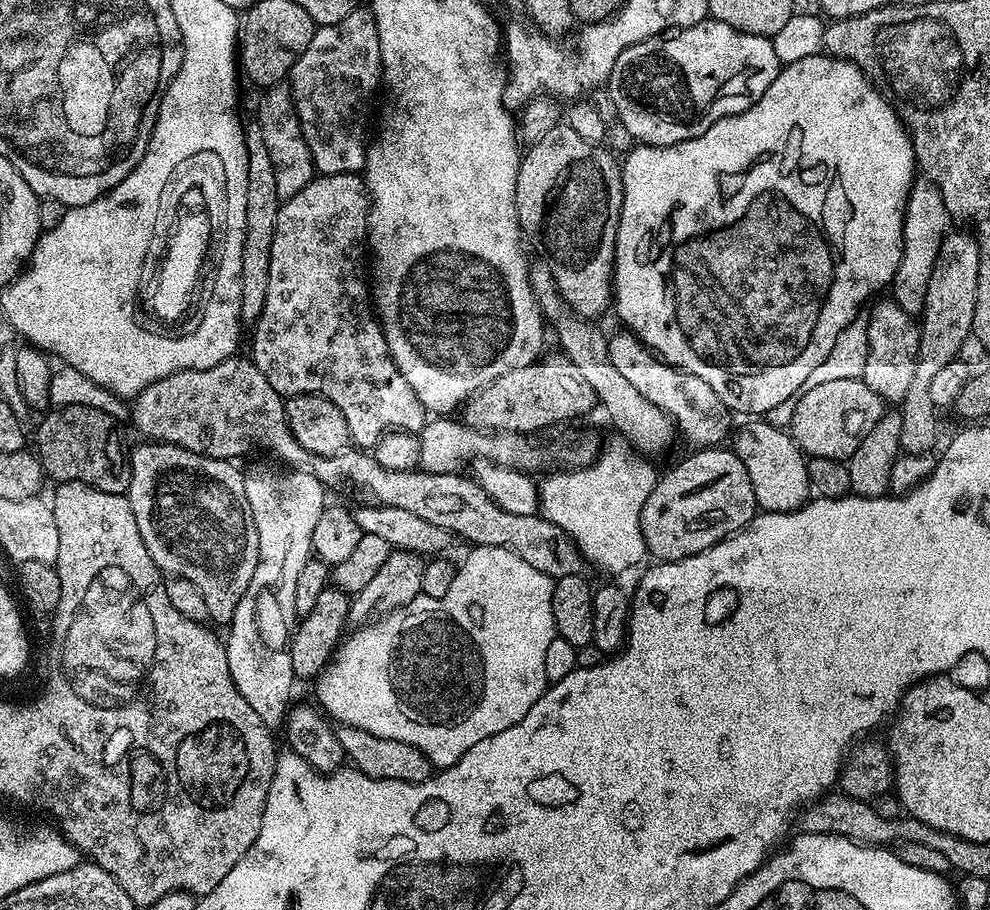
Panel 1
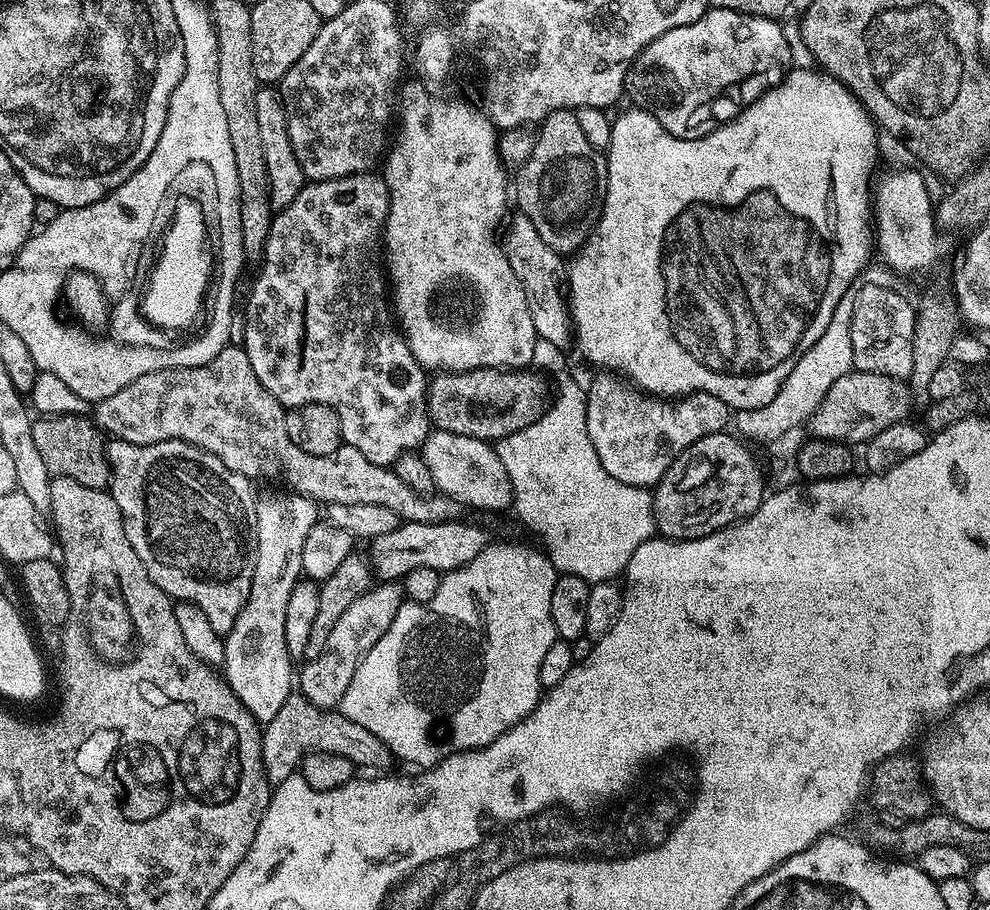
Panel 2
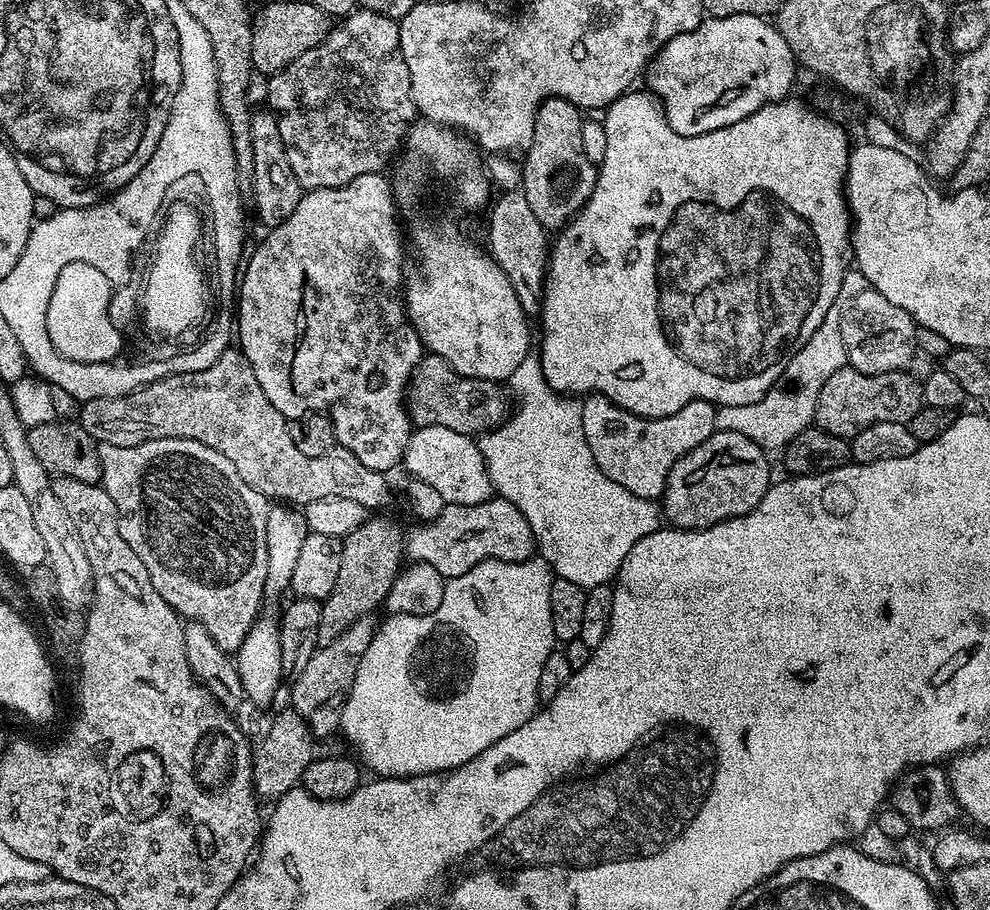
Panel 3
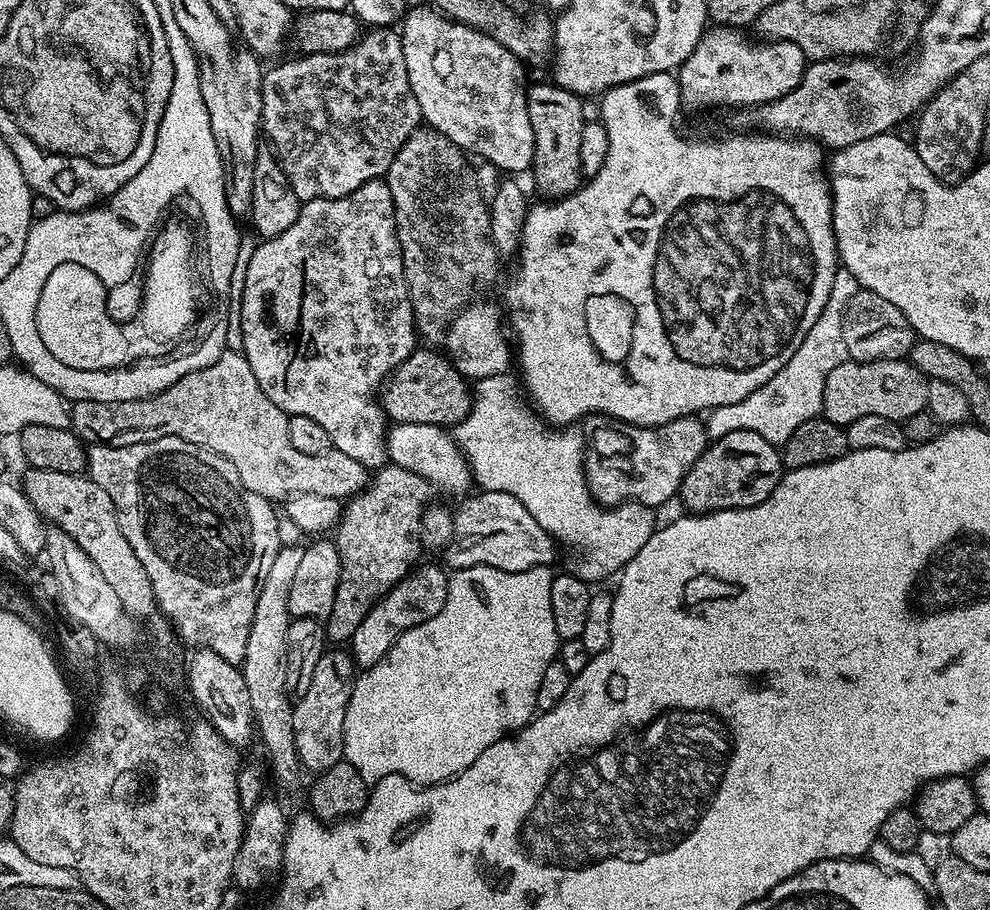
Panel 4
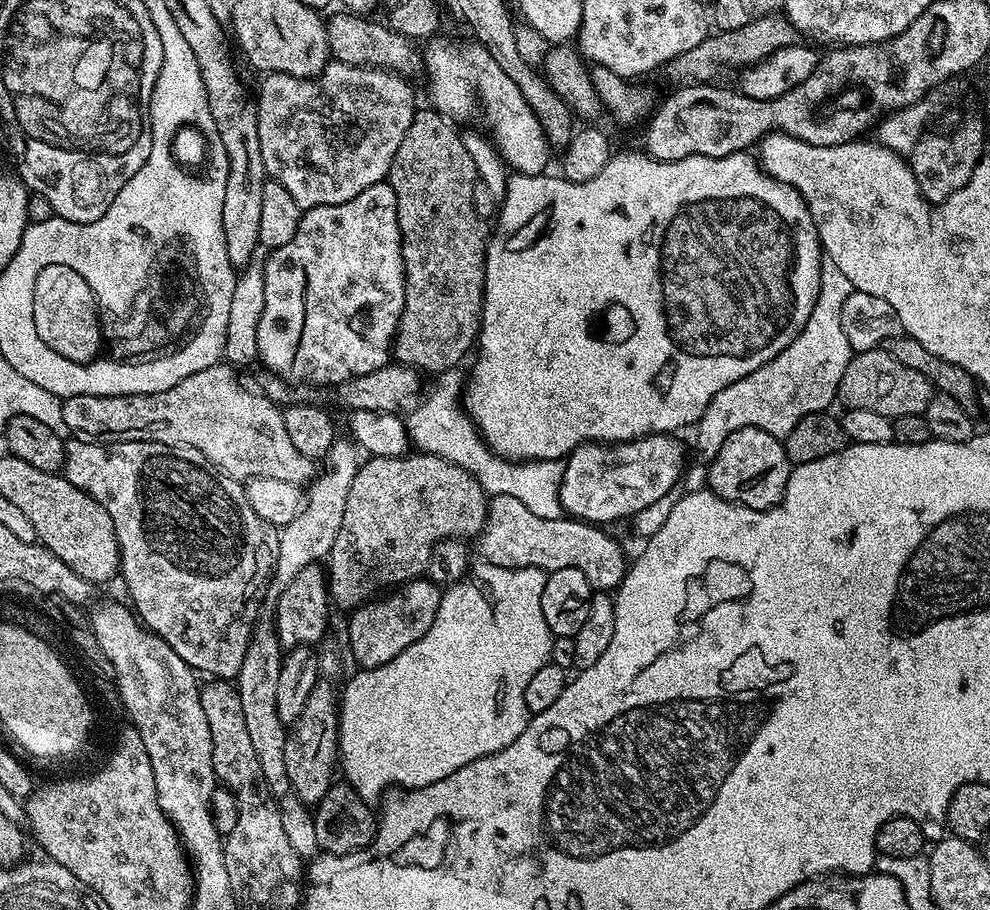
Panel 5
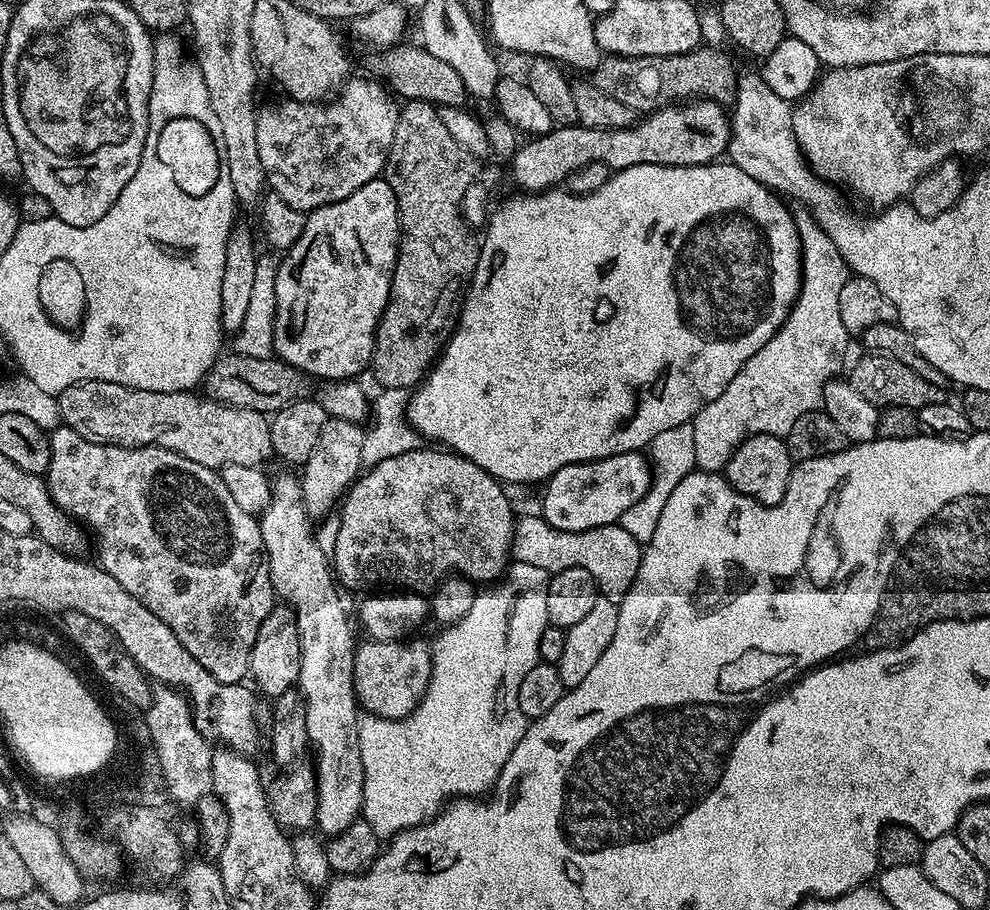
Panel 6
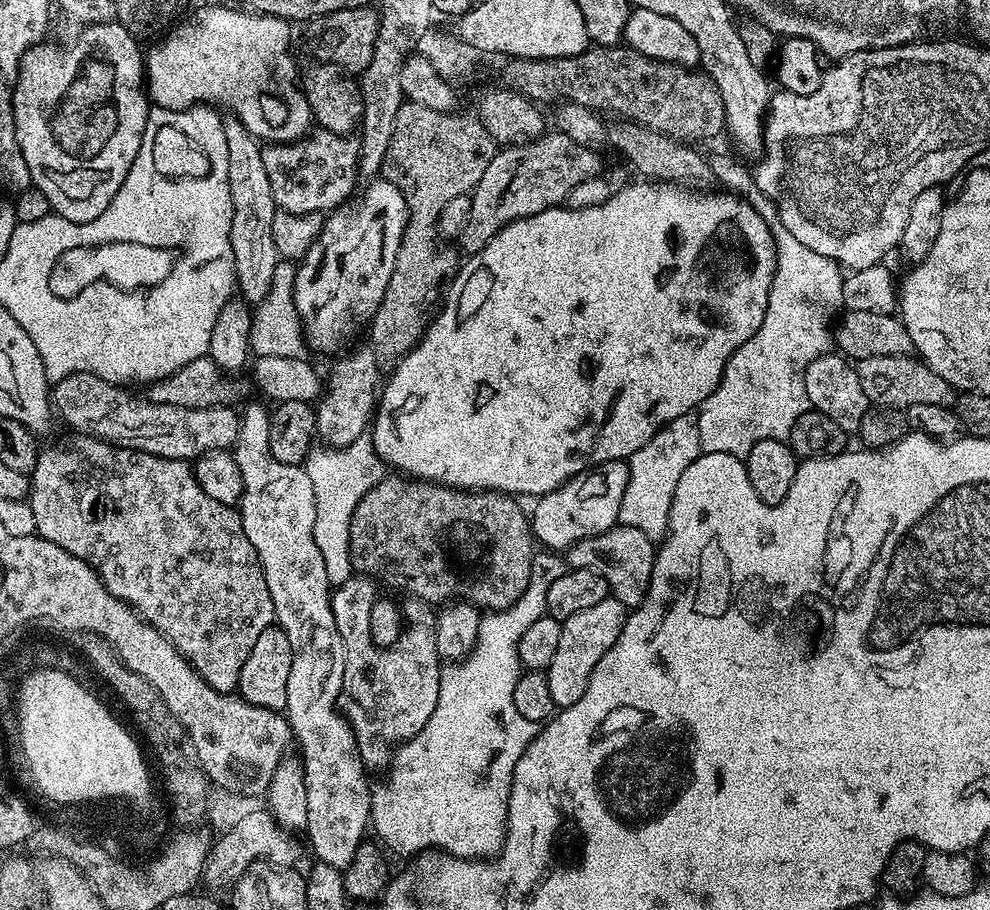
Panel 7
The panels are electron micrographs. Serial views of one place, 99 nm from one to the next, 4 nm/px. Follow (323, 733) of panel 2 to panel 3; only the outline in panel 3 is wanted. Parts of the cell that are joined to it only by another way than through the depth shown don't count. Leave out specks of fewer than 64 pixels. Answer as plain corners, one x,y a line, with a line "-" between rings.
295,710
280,712
272,720
268,733
254,748
252,766
252,790
261,801
275,802
285,796
291,788
301,783
306,766
318,758
316,752
317,737
312,735
308,723

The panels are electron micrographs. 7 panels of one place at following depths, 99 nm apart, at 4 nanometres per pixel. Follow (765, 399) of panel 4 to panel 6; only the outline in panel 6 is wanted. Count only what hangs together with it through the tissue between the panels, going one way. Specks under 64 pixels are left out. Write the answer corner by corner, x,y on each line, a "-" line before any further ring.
800,210
795,217
800,235
802,275
792,312
774,338
734,374
730,386
692,420
694,462
701,472
720,472
734,449
746,438
758,434
787,437
790,426
794,426
802,414
821,407
825,388
844,364
850,334
846,326
842,326
842,314
838,314
838,297
842,286
850,279
849,266
838,246
830,242
830,234
820,228
811,212

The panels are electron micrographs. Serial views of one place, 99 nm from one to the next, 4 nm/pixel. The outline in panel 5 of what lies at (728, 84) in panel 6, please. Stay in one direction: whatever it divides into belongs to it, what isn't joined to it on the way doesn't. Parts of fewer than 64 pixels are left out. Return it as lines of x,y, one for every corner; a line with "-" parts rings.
787,15
763,16
754,22
746,22
746,26
738,26
738,30
709,34
702,42
698,42
698,46
694,46
694,50
686,50
686,54
678,54
678,58
665,64
662,72
672,80
680,80
676,82
707,84
720,78
716,76
722,75
724,68
743,70
759,60
765,60
779,48
788,48
791,44
797,43
797,40
798,30
788,20

